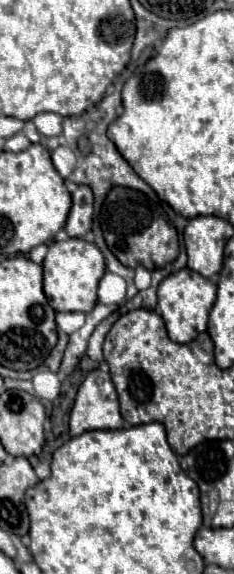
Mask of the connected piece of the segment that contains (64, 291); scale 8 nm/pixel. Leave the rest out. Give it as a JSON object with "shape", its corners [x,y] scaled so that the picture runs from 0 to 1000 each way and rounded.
{"shape":[[[363,416],[226,420],[184,455],[184,503],[209,531],[235,542],[389,542],[415,524],[415,493],[440,476],[449,451],[432,437],[406,430],[406,423],[372,423]]]}

